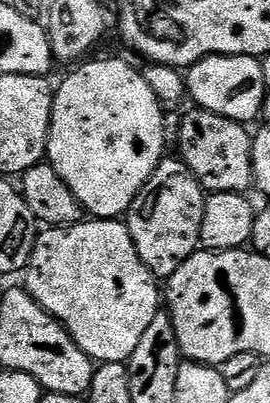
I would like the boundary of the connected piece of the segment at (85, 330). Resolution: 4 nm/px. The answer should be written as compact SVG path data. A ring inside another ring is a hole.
M97 218L79 222L77 226L45 229L37 237L23 278L23 285L34 301L48 314L54 315L74 344L78 344L78 348L82 348L82 352L86 352L86 356L90 356L97 364L127 363L134 348L138 348L146 328L150 328L154 316L162 310L162 290L156 287L158 279L150 273L146 264L142 264L128 227L120 220Z

